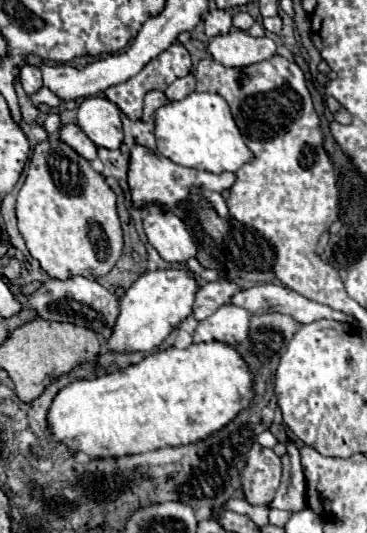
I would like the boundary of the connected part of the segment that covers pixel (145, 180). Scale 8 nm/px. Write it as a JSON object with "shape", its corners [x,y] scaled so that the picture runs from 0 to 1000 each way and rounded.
{"shape":[[[365,274],[360,278],[360,296],[354,296],[354,319],[349,319],[349,349],[354,349],[354,364],[360,364],[360,379],[365,386],[392,386],[409,379],[436,379],[447,383],[458,394],[474,394],[474,386],[496,375],[540,375],[550,383],[561,383],[545,368],[518,360],[518,349],[545,349],[556,356],[589,356],[589,360],[610,360],[627,356],[638,345],[643,330],[632,323],[599,323],[599,326],[578,326],[561,319],[523,319],[523,315],[501,315],[485,311],[474,304],[463,304],[458,296],[436,296],[431,289],[409,289],[398,278],[387,274]]]}

